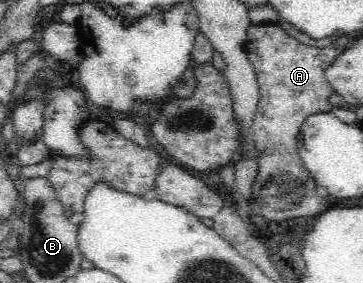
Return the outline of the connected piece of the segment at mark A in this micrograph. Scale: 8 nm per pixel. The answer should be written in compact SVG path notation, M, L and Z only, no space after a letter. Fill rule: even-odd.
M275 23L251 24L245 50L259 85L259 103L250 125L251 147L260 151L256 158L256 182L252 184L256 211L266 220L274 221L318 215L322 211L322 199L302 162L296 136L308 115L332 110L329 97L335 92L324 74L342 50L335 44L320 47L320 43L300 43Z

